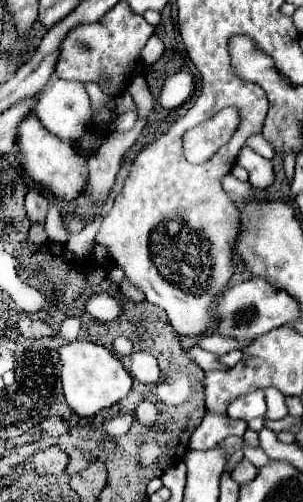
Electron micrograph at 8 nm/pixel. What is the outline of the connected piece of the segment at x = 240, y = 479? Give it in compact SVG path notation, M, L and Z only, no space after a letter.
M243 458L241 462L235 464L231 476L233 476L233 480L235 480L237 484L245 484L245 482L249 482L253 476L257 476L257 468L255 468L247 458Z

